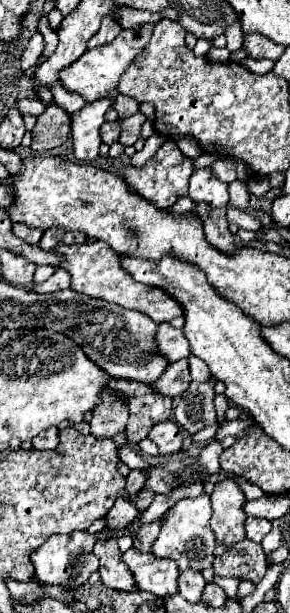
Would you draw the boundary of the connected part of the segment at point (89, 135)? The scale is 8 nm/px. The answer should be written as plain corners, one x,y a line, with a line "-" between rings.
103,97
93,103
87,103
83,109
71,115
71,133
73,133
73,149
77,161
97,159
99,155
99,127
103,125
105,111
113,105
111,99

